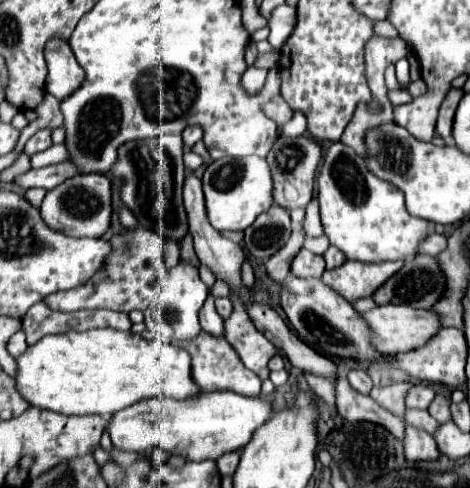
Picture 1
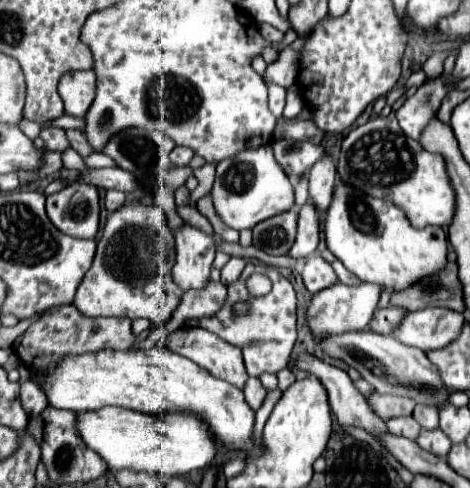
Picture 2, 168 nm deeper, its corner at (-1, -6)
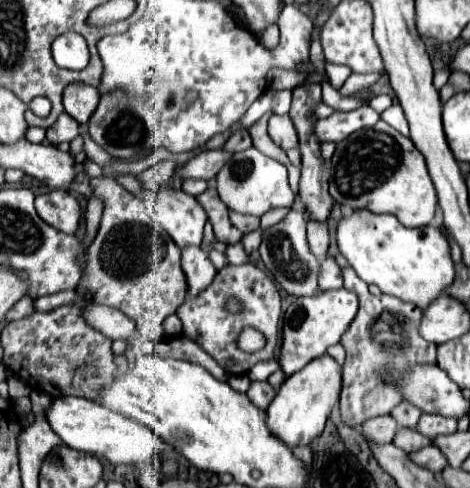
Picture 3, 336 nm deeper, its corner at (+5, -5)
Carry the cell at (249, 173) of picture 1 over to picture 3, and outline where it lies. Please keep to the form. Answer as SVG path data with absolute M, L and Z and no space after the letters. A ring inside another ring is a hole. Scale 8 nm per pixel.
M254 146L244 152L236 152L230 158L230 162L216 176L216 188L218 188L222 202L230 210L240 212L240 214L250 214L250 216L262 216L272 208L292 206L292 202L294 202L294 194L288 186L286 166L280 164L278 160L262 154Z

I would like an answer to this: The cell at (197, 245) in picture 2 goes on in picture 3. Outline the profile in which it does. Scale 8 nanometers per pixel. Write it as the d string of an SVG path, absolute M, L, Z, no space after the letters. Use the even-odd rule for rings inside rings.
M168 182L162 184L154 202L154 216L180 248L202 244L202 230L208 216L198 200L184 190L174 190Z

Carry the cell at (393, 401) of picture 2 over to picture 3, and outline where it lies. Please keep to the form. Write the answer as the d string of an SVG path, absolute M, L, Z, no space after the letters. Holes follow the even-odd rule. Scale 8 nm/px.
M352 268L342 270L344 286L356 292L360 300L360 310L348 330L342 334L340 344L346 350L344 362L344 388L340 394L340 416L346 426L360 426L364 420L388 414L396 404L404 400L398 386L392 380L384 380L384 366L394 366L404 370L408 364L434 364L436 362L436 344L420 338L418 326L422 320L422 310L408 302L402 302L394 296L380 294L372 296L368 284L356 276Z

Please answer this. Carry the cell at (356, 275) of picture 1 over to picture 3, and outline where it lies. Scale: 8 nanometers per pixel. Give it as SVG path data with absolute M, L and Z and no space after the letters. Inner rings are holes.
M340 288L330 292L320 292L316 298L296 298L286 314L282 326L282 346L278 352L278 364L284 376L292 376L294 372L302 370L314 358L326 354L326 348L340 342L344 330L350 326L352 318L358 310L358 298L354 292Z

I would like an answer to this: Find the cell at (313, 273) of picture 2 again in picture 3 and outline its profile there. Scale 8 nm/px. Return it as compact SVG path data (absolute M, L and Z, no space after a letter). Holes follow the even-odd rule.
M334 258L322 260L318 284L320 284L320 290L336 290L336 288L342 288L342 284L344 284L342 282L342 272L340 272L340 266L336 264Z

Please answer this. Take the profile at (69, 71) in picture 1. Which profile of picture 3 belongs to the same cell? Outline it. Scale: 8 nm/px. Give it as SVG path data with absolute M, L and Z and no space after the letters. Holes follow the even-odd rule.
M76 82L72 86L68 86L68 90L64 90L62 96L62 104L64 110L78 122L78 124L86 124L90 120L90 116L94 114L96 106L100 102L100 92L94 86L84 86L82 82Z

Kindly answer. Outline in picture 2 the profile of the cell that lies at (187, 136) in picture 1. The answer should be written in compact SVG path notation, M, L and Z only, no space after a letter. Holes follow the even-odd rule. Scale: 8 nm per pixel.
M176 147L176 149L172 151L172 155L170 155L170 159L174 161L174 165L178 165L178 167L188 165L192 157L194 157L194 151L192 151L190 147Z

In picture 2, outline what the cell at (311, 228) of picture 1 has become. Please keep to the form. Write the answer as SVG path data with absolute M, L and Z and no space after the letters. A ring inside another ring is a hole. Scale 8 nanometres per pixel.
M324 157L322 161L318 161L312 169L310 169L310 201L314 201L314 205L320 209L320 213L324 213L330 205L332 199L332 191L334 191L334 181L336 181L336 169L334 169L334 161L330 157Z

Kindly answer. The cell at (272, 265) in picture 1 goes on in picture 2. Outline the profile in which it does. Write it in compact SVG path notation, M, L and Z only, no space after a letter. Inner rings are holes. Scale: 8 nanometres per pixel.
M306 203L300 209L298 233L296 233L296 241L294 241L288 257L306 259L316 251L316 247L318 247L318 217L320 217L320 213L312 207L312 203Z

